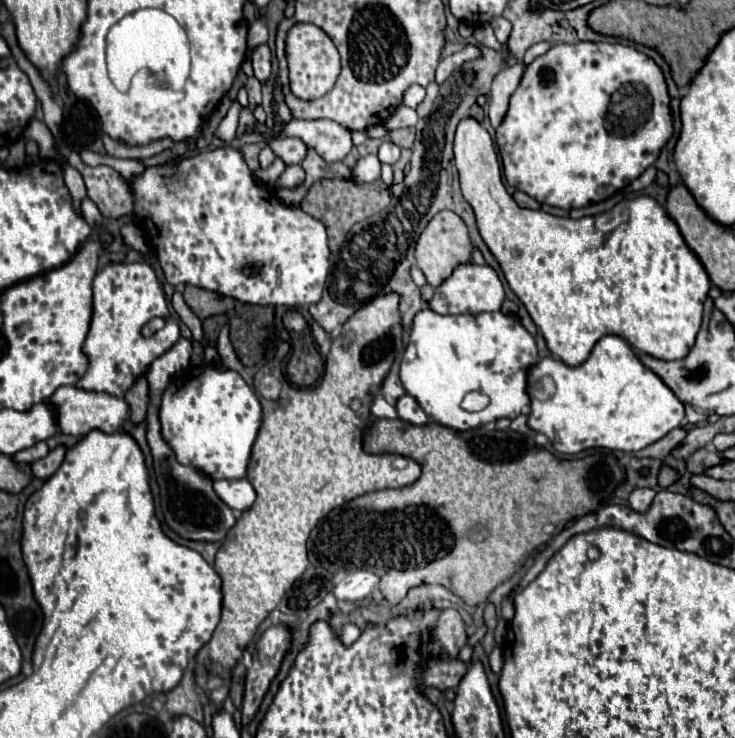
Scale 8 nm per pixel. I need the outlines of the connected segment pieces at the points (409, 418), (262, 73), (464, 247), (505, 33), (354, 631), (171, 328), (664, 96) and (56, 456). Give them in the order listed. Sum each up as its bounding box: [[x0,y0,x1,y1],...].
[[395,395,427,425],[253,45,271,83],[415,211,471,287],[489,17,511,43],[341,623,361,645],[75,263,179,397],[495,41,673,211],[31,447,65,479]]

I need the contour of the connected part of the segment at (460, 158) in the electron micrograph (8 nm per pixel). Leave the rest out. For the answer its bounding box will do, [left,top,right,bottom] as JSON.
[453,117,711,367]

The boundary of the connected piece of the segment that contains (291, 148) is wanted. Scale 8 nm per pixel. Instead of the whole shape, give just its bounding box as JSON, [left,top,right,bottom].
[269,137,307,167]

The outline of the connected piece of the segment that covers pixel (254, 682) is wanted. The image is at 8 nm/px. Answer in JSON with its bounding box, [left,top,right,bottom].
[245,625,289,689]

